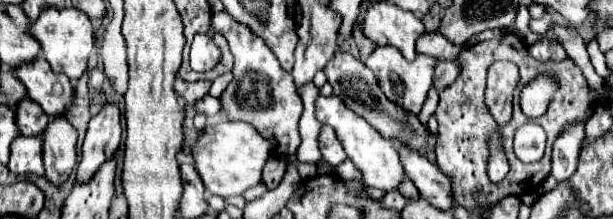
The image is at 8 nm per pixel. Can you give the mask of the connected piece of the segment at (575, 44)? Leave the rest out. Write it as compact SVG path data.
M554 27L554 33L562 39L562 47L566 49L568 57L572 61L582 61L582 65L590 65L590 59L588 59L588 53L586 53L586 45L582 41L582 37L574 31L574 29L566 29L566 27Z

